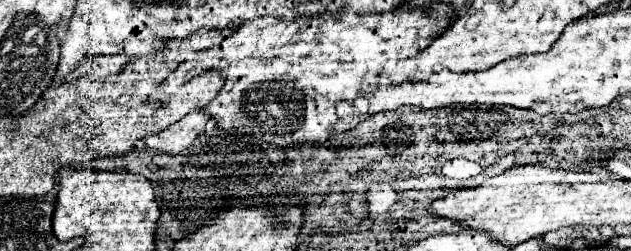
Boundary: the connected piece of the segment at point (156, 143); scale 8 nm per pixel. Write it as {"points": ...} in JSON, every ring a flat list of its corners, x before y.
{"points":[[190,112,182,120,172,124,170,128,162,130,160,134,146,136,144,142,152,150,158,150,170,156,178,156,180,152,190,148,198,134,202,134,206,122,208,122,208,116,204,112]]}

